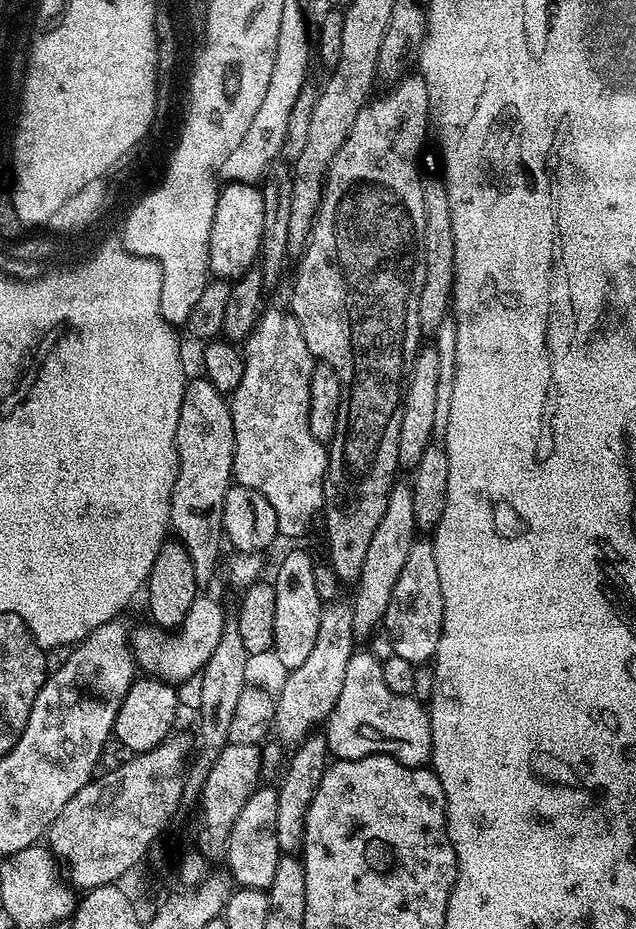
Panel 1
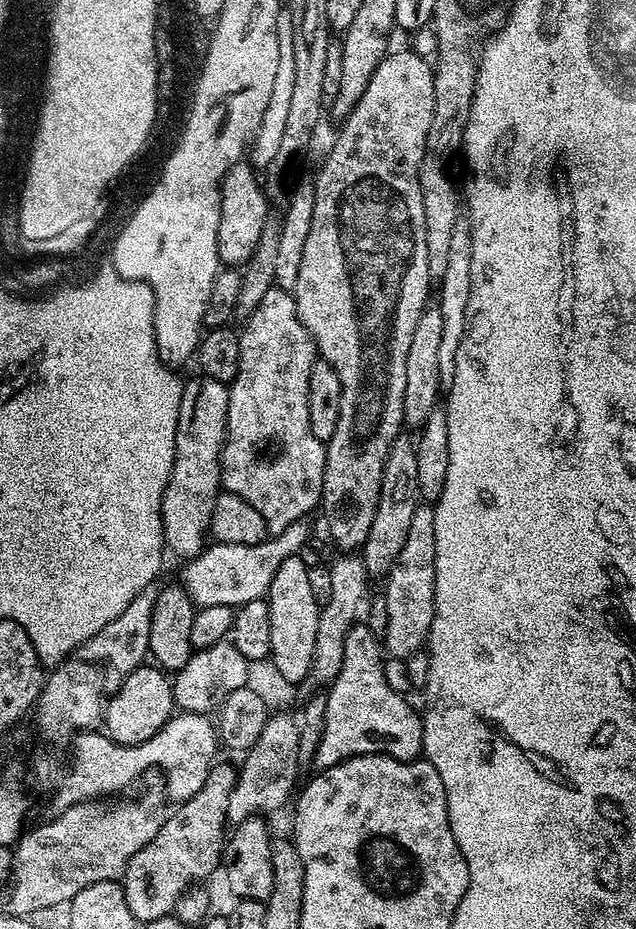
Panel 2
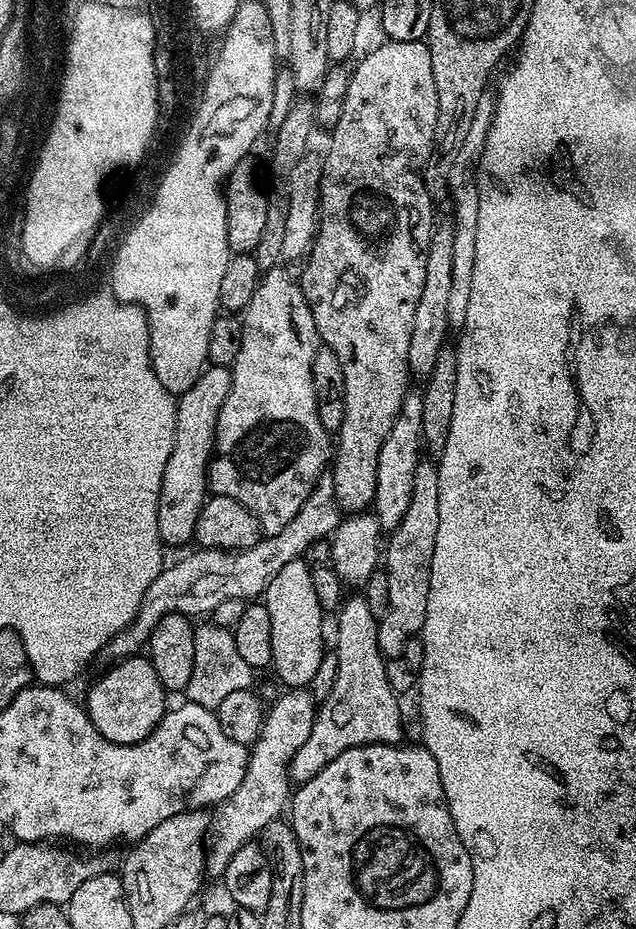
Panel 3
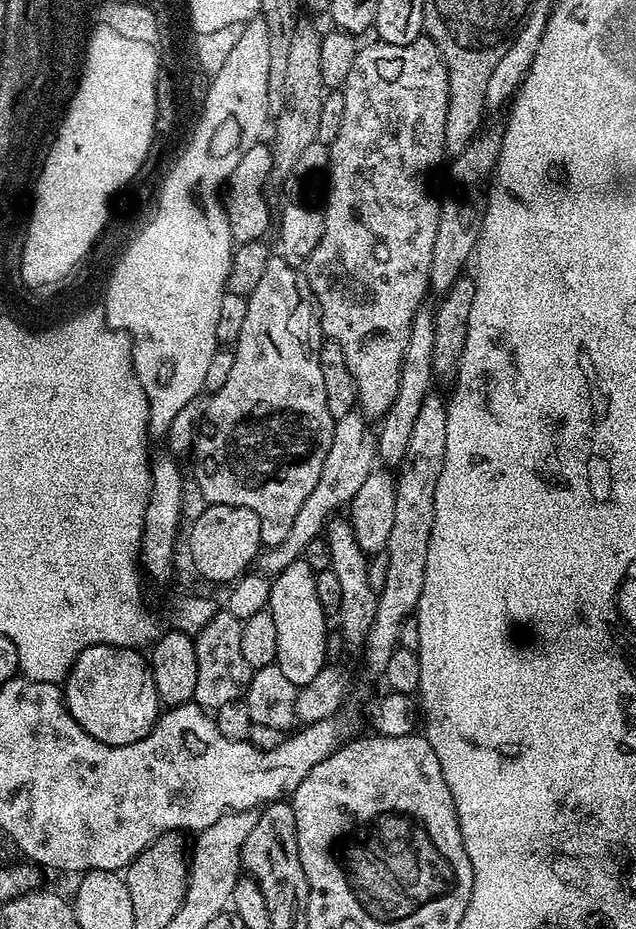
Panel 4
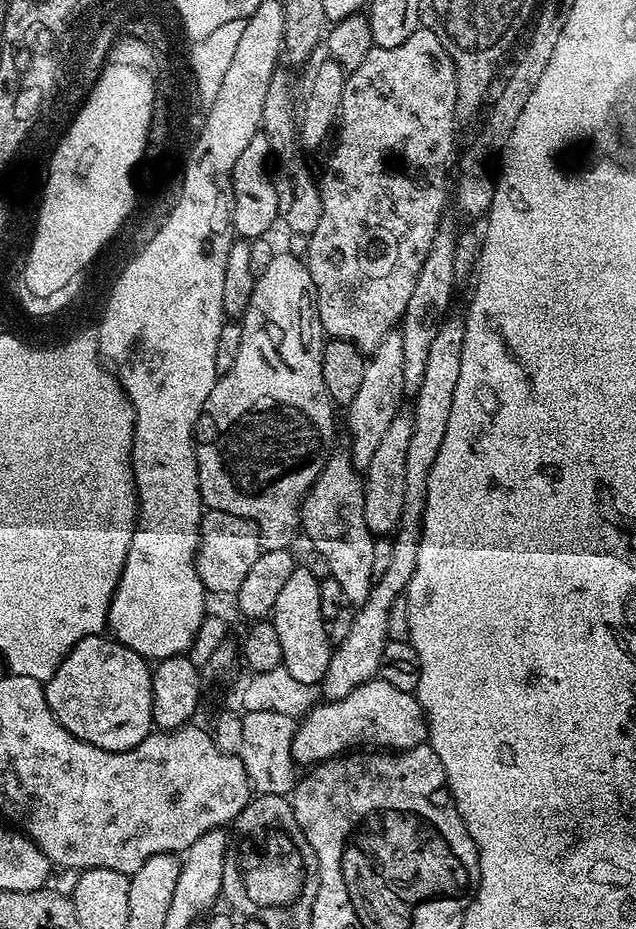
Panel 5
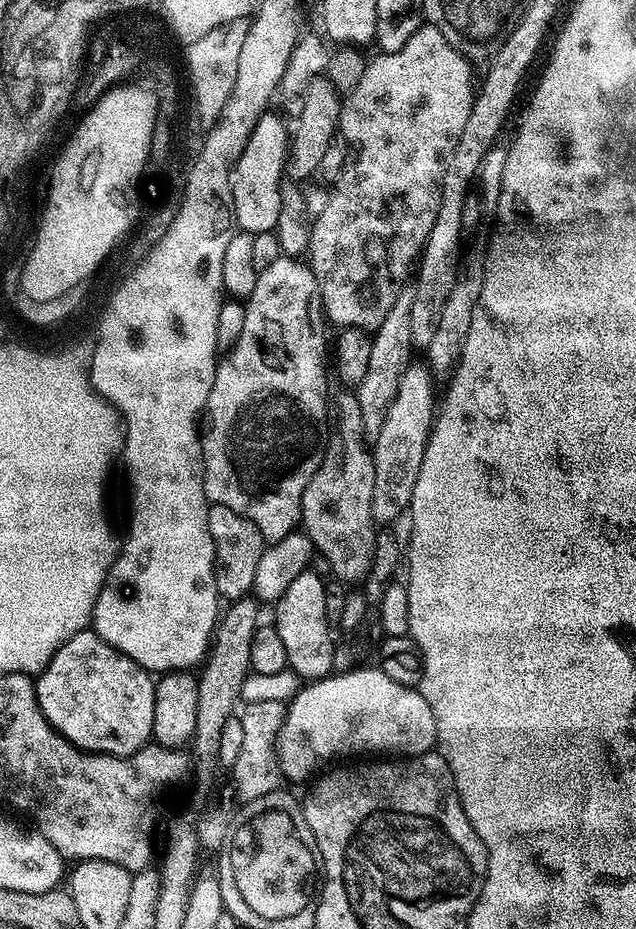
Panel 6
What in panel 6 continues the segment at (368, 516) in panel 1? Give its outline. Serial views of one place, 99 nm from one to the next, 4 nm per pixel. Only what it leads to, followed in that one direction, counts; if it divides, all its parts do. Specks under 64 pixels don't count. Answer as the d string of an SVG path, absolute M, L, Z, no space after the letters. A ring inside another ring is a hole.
M424 22L418 31L410 34L406 46L402 50L393 52L380 52L373 60L369 59L364 65L364 73L358 79L358 84L351 92L343 97L340 110L340 123L338 125L339 135L344 136L346 143L352 147L352 161L348 164L348 169L340 176L340 181L336 184L336 189L328 196L328 201L324 204L324 209L320 213L316 212L311 221L312 237L309 238L307 259L310 261L312 273L316 275L316 287L319 299L324 299L324 308L328 311L330 319L336 326L351 326L365 330L375 330L379 328L381 322L386 318L390 306L394 306L396 296L405 285L404 278L409 277L410 268L408 266L417 261L426 238L430 234L430 226L434 226L434 218L438 218L440 209L440 181L438 177L444 173L446 162L450 154L454 154L454 146L458 146L458 137L466 127L466 122L470 118L472 109L472 98L474 95L474 80L472 84L472 68L467 56L459 52L449 40L436 29L435 23Z

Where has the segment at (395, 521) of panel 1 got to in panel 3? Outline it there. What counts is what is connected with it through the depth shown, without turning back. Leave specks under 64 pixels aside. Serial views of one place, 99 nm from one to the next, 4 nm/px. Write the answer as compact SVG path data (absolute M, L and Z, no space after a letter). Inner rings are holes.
M409 390L404 393L400 413L398 418L394 418L394 426L390 426L390 434L386 434L386 442L382 442L382 450L378 450L378 478L372 508L385 533L391 534L395 530L410 507L410 494L414 494L414 470L422 459L420 448L422 452L422 395L419 391Z

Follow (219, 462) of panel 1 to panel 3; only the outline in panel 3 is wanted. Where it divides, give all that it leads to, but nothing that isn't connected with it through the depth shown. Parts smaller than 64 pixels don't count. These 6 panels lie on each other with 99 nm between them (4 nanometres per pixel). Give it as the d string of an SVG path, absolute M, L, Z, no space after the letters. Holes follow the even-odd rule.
M215 366L205 367L200 377L190 386L190 390L179 393L176 401L176 429L174 430L174 450L170 450L170 458L166 462L166 470L162 474L162 486L158 494L158 530L165 545L192 544L196 534L198 514L202 514L204 502L210 495L208 487L208 464L216 446L216 427L218 414L222 410L222 402L230 394L232 373L228 368Z

